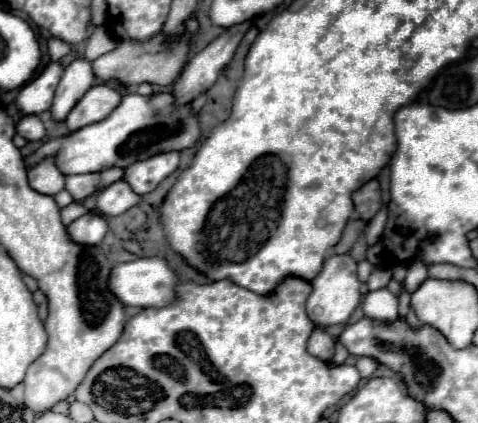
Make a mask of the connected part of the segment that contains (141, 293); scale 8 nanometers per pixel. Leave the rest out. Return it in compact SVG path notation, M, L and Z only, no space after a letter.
M145 257L129 263L117 263L111 267L107 289L123 303L131 307L163 307L175 301L177 275L159 257Z

